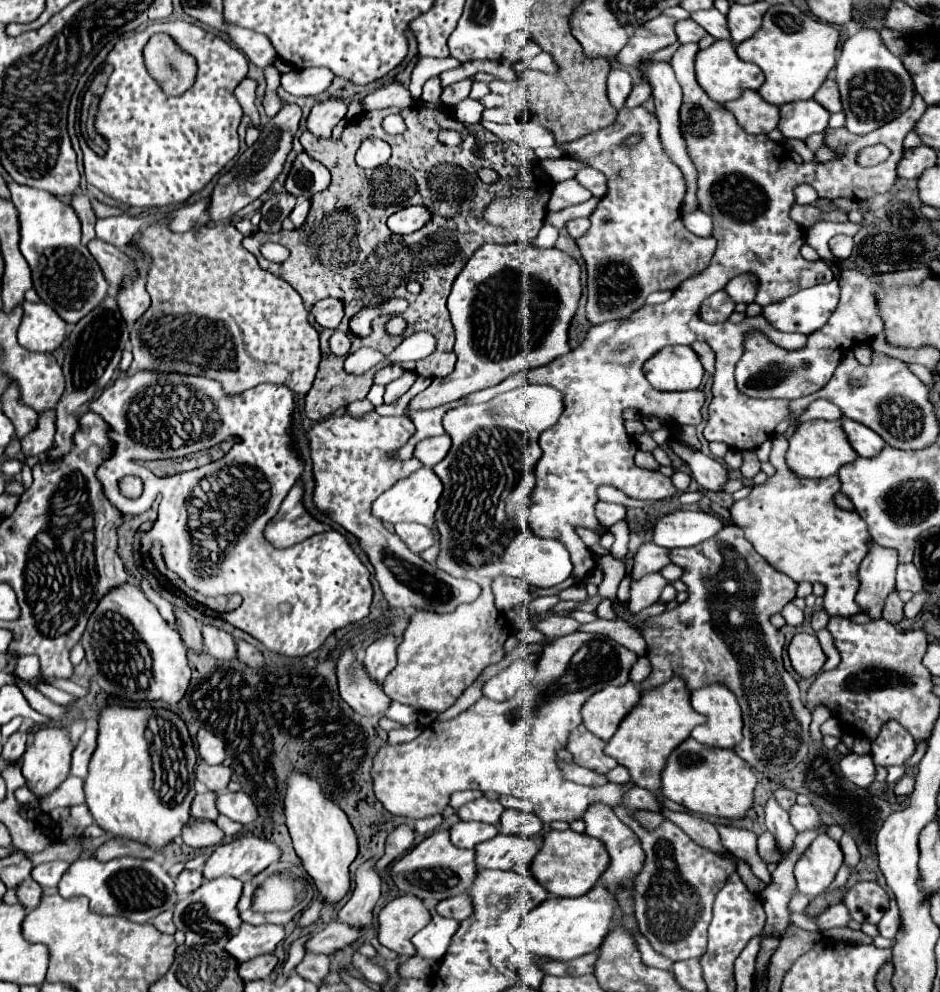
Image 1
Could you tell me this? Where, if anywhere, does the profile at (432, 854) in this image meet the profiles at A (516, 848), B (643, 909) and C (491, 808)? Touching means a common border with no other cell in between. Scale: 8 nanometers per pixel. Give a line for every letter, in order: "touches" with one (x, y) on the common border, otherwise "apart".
A: touches (474, 859)
B: apart
C: apart

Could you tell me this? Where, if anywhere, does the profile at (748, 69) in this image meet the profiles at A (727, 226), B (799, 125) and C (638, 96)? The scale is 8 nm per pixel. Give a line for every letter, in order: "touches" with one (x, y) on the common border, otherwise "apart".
A: touches (699, 83)
B: apart
C: apart

